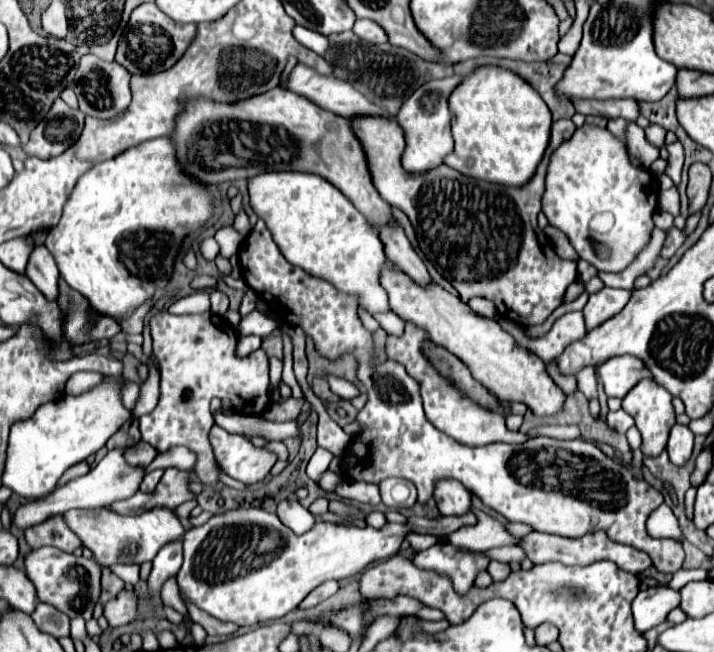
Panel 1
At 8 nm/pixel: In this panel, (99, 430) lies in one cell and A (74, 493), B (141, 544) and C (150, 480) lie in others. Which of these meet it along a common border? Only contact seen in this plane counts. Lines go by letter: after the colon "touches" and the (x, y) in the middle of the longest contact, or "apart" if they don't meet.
A: touches (44, 497)
B: apart
C: apart

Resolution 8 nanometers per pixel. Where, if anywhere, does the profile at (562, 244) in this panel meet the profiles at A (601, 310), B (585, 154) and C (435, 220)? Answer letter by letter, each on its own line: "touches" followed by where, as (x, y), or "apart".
A: apart
B: touches (566, 237)
C: touches (555, 249)

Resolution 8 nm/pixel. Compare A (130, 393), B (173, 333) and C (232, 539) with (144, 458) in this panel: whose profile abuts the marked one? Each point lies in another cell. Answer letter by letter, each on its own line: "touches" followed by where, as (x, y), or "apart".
A: apart
B: touches (150, 445)
C: apart

